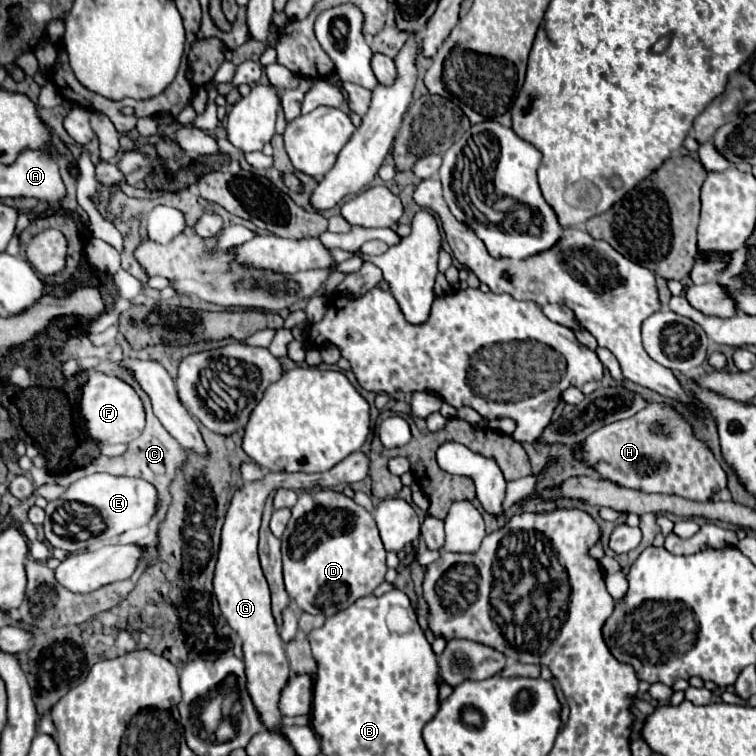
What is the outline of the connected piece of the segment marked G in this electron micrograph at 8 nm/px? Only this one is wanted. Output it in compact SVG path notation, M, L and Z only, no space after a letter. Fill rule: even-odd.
M360 451L348 455L338 465L334 465L330 471L324 473L264 473L262 479L242 485L234 491L232 503L226 511L226 519L220 533L220 551L218 561L214 569L214 595L218 599L222 617L228 621L228 625L240 635L242 639L242 651L244 651L244 667L246 667L246 687L252 697L252 703L268 731L282 733L282 713L278 709L280 693L286 687L290 679L290 667L288 659L284 655L284 645L278 635L278 627L270 613L270 591L268 583L264 579L264 573L260 571L258 561L258 529L262 519L264 501L270 495L272 489L288 487L288 489L316 489L316 487L334 487L340 483L356 483L368 477L368 457Z

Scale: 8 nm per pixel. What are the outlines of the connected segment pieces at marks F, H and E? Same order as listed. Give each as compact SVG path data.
M92 371L80 389L80 413L86 433L96 443L126 443L128 435L140 435L144 429L144 407L134 389L118 377Z
M662 403L648 405L630 419L622 419L600 427L592 435L588 435L586 441L582 441L582 445L584 445L582 459L588 465L592 465L604 479L614 481L622 487L638 489L644 493L678 495L690 501L708 501L716 491L726 487L726 473L722 471L720 463L714 459L712 451L692 435L692 427L688 421L684 421L674 409Z
M94 473L78 479L72 483L66 493L62 495L61 501L49 502L44 509L46 515L51 515L65 501L78 501L84 505L90 505L98 511L98 515L104 519L106 529L102 531L102 537L114 537L128 529L136 529L146 525L152 519L152 513L156 511L156 489L146 483L144 479L134 477L116 477L108 473Z

